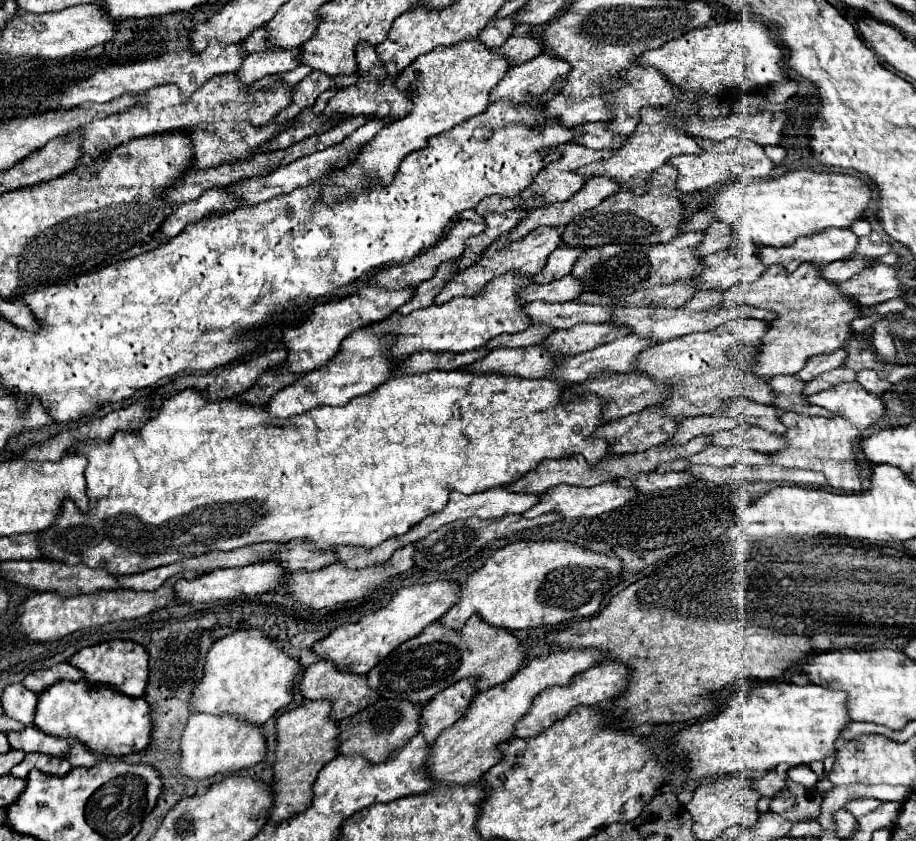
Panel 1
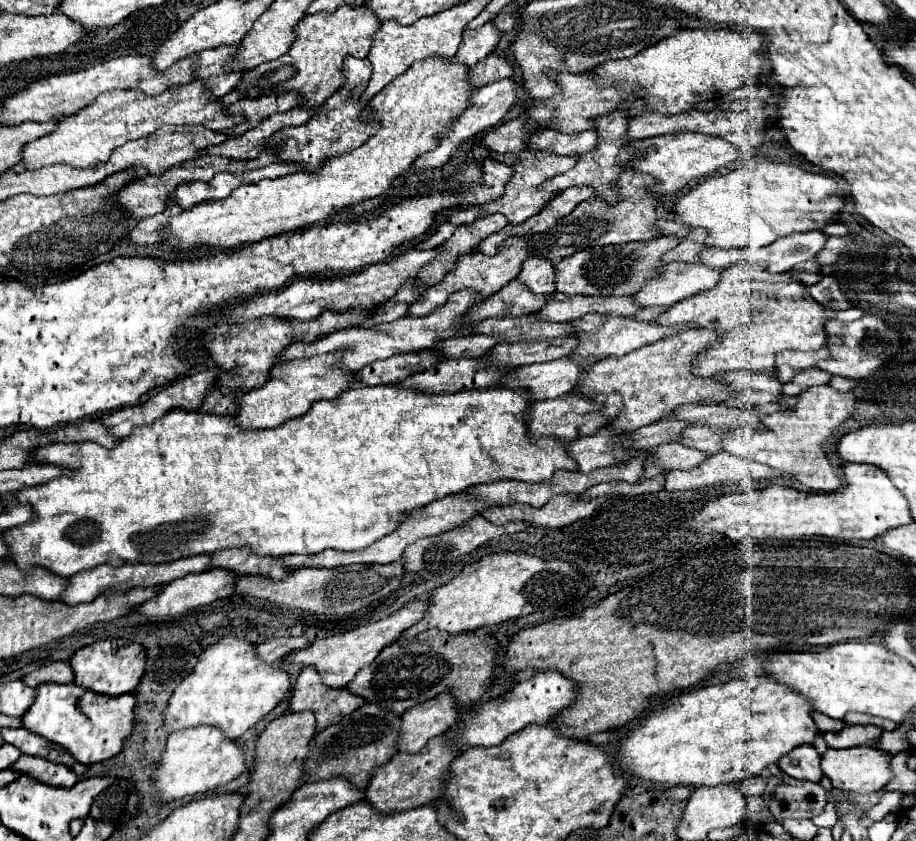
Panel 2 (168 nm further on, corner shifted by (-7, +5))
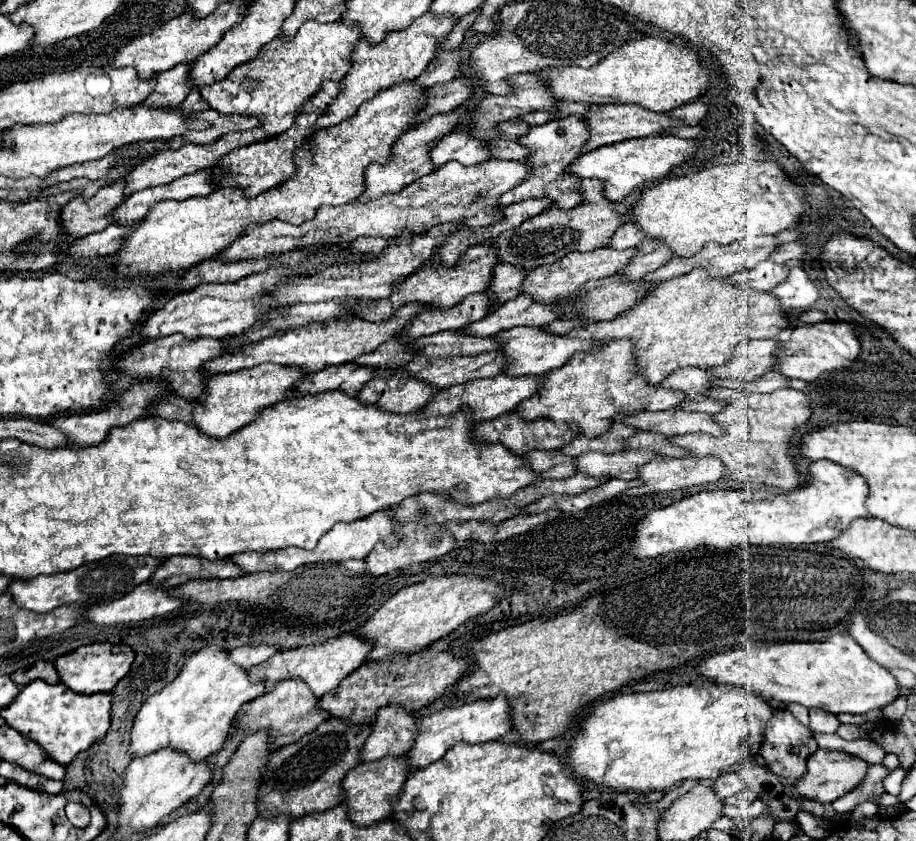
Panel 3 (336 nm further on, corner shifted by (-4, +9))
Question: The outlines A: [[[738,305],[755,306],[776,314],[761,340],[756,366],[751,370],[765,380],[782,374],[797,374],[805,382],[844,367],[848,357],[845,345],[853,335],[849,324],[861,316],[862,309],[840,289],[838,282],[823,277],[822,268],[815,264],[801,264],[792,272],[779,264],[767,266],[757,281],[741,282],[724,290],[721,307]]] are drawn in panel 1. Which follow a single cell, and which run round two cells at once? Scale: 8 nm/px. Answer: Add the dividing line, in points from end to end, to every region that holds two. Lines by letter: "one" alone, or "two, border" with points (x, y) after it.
A: two, border (844, 348), (840, 347), (832, 352), (811, 356), (798, 373)

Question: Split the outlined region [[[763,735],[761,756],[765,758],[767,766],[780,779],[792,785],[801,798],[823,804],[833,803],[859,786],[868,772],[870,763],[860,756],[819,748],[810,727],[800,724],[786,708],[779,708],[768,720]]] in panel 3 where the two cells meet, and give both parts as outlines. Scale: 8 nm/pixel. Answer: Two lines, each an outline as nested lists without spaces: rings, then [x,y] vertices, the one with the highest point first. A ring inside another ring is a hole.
[[[779,708],[773,718],[768,720],[763,735],[761,756],[765,758],[767,766],[774,774],[780,776],[780,779],[786,781],[788,785],[794,786],[799,783],[803,776],[807,775],[807,760],[809,756],[819,748],[810,727],[800,724],[786,708]]]
[[[818,748],[807,760],[807,775],[793,787],[796,794],[804,799],[812,799],[823,804],[833,803],[837,798],[851,792],[865,778],[870,763],[866,759],[845,751]]]

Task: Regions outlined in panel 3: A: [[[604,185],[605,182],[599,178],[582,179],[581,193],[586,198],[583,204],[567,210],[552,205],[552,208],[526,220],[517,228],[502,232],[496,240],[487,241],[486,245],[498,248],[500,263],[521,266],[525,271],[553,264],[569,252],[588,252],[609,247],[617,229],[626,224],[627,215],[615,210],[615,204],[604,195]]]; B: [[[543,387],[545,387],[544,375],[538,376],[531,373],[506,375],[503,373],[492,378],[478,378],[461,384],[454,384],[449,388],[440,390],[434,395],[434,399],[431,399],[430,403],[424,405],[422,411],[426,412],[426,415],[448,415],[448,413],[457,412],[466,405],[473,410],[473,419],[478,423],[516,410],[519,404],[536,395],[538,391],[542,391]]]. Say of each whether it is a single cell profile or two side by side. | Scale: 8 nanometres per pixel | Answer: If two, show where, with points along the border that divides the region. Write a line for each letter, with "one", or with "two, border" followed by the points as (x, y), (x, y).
A: one
B: one

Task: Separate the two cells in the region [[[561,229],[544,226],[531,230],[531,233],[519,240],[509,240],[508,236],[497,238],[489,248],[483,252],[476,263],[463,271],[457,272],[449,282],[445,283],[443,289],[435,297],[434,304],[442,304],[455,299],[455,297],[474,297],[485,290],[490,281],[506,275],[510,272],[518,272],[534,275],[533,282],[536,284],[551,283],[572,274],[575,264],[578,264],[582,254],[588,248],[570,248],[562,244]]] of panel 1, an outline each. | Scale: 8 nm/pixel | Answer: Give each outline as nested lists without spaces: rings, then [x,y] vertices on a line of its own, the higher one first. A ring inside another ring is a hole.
[[[544,226],[531,230],[531,233],[519,240],[509,240],[508,236],[497,238],[489,248],[483,252],[476,263],[463,271],[457,272],[452,276],[449,282],[445,283],[443,289],[435,297],[434,304],[442,304],[455,299],[455,297],[474,297],[485,290],[490,281],[506,275],[510,272],[518,272],[527,275],[537,275],[543,271],[547,264],[547,258],[555,251],[559,245],[562,245],[561,229]]]
[[[565,244],[559,245],[547,258],[543,271],[533,277],[533,282],[536,284],[551,283],[551,281],[572,274],[573,266],[578,264],[582,254],[587,251],[588,248],[570,248]]]

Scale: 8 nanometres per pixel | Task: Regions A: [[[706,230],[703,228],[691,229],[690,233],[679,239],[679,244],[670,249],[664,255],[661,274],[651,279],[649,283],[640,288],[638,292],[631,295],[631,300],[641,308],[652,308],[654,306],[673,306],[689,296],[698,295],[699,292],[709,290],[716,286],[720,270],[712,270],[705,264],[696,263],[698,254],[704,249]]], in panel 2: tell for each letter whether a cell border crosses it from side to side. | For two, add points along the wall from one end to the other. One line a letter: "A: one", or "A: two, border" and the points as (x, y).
A: two, border (695, 263), (672, 261), (663, 265)

